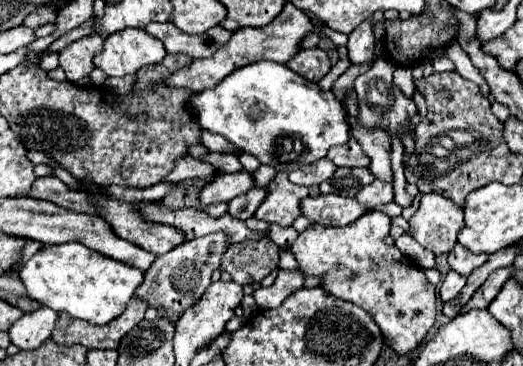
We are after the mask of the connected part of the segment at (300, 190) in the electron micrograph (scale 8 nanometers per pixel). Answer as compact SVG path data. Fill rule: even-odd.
M279 172L269 186L265 186L265 200L257 208L255 216L267 222L277 222L281 226L291 226L293 220L301 214L299 212L299 200L305 196L317 196L317 186L299 186L289 182L287 174Z

